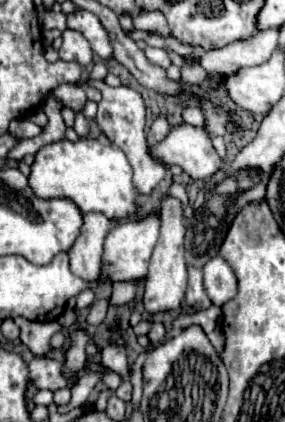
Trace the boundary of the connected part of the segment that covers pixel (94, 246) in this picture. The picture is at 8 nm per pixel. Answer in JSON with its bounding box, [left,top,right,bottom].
[68,216,114,280]

